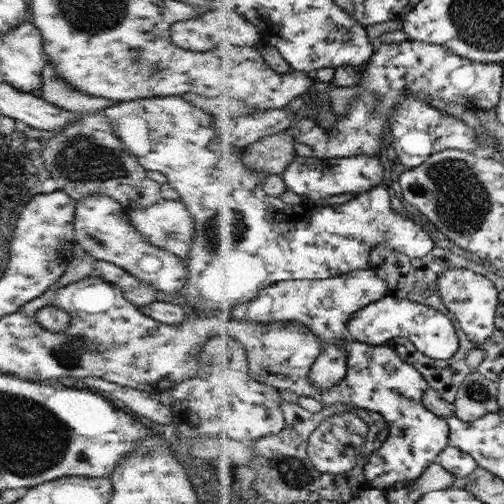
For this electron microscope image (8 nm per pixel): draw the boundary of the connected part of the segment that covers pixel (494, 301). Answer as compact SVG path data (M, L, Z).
M468 268L450 269L438 280L438 289L446 306L455 314L461 328L472 342L484 343L491 337L495 328L495 312L498 304L498 291L483 274L476 274Z

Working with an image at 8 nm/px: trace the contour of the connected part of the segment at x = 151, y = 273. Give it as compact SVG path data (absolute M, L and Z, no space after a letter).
M91 194L76 199L74 214L76 243L98 260L112 262L140 278L156 291L173 295L180 292L188 277L186 261L148 242L130 225L130 217L122 205L109 196Z

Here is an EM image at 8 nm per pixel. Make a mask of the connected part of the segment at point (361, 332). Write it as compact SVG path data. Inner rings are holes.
M390 293L382 300L359 310L348 325L352 339L371 345L388 345L396 336L411 339L428 356L438 360L453 359L460 350L460 336L454 320L448 318L437 308L392 296Z

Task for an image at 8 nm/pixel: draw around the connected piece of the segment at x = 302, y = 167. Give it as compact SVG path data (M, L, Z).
M298 155L290 164L290 168L282 175L289 190L306 198L308 207L316 207L317 202L330 196L346 194L347 192L360 195L380 188L384 182L384 164L378 158L370 155L360 155L352 158L308 158Z

